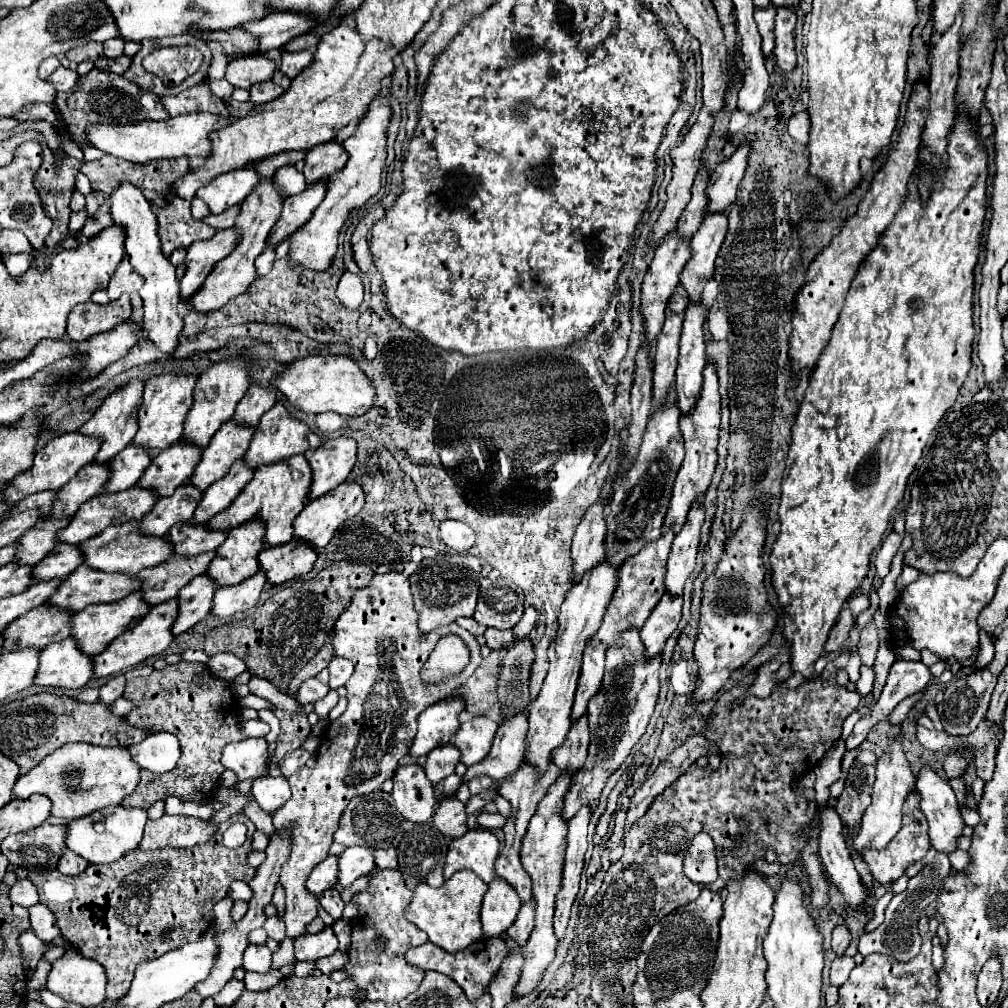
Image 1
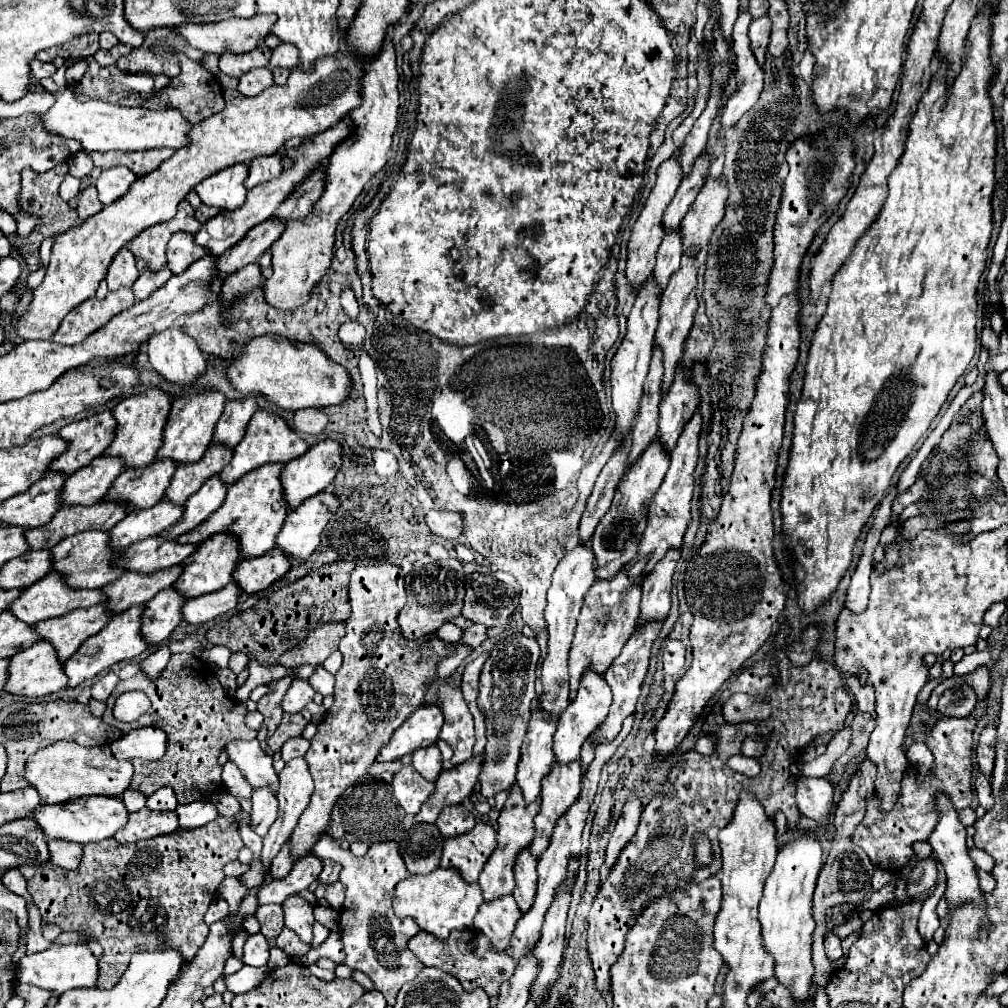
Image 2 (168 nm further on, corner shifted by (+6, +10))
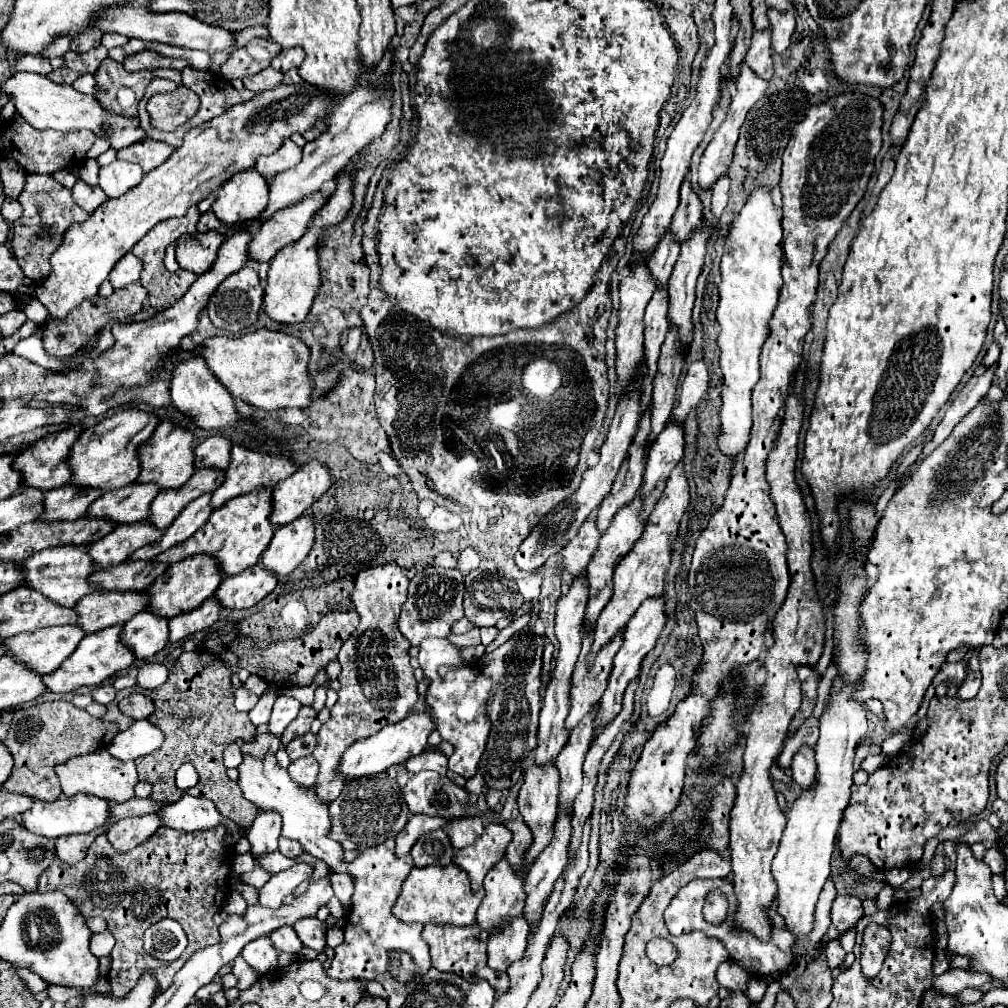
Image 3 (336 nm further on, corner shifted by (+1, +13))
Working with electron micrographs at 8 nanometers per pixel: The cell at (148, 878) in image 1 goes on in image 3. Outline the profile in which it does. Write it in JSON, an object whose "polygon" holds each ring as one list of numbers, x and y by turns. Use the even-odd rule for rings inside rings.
{"polygon":[[225,826,197,830,191,834,159,828,145,844,129,852,117,852,105,836,99,836,81,862,69,866,57,858,41,874,39,892,61,890,71,898,71,902,75,902,81,914,103,916,107,920,109,932,117,940,111,956,113,966,107,976,115,998,125,998,139,982,139,976,147,970,155,974,159,992,163,992,171,986,175,972,191,958,193,952,219,942,219,930,213,922,213,914,221,910,229,892,227,876,233,860,233,852,227,848,223,836],[163,918,177,920,189,938,179,962,163,964,143,950,143,932]]}

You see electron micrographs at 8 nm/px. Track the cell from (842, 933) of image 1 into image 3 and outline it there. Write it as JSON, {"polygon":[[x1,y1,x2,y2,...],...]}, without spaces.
{"polygon":[[831,940,829,944,827,944,827,950,825,950,825,956,827,956,827,964,829,964,829,968,833,970,833,968,839,968,841,964,843,964,843,960,845,960,845,950,841,948,841,944,837,942,837,940]]}

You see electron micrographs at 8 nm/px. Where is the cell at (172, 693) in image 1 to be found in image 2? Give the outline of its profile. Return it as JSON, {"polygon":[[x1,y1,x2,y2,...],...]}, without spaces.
{"polygon":[[180,653,170,655,166,669,158,681,146,681,144,673,136,673,128,681,120,681,106,701,102,719,108,725,117,722,113,708,118,698,130,689,144,691,151,701,148,712,139,719,137,726,155,724,168,735,168,751,160,761,145,761,134,758,134,777,130,789,140,791,150,797,160,787,172,787,179,804,191,803,215,793,222,785,222,766,218,765,218,755,224,745,232,739,254,739,256,731,248,729,244,723,246,707,244,703,230,697,220,681,214,677,212,669,194,655]]}

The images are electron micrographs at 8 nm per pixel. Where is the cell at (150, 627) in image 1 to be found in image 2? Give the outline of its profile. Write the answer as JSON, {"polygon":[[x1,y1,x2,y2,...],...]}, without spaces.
{"polygon":[[136,605,134,609,128,609,126,613,118,613,118,617,112,617,110,623,90,639,86,639,80,649,64,663,64,671,70,677,70,685,80,685,86,679,92,679,100,671,108,669,110,665,124,661,124,659,134,659,136,655,144,653,148,649,146,641,142,641,142,635,138,633,138,625,142,625,142,609,144,605]]}

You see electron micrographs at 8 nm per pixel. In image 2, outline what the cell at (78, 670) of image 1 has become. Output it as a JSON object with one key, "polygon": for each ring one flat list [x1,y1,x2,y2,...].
{"polygon":[[36,641,34,645,16,653,10,659,8,683,4,687,4,693,16,693,16,695,24,695,28,699,38,699,38,697,62,691,66,687,68,687,68,677,64,673,64,663,58,659,56,649,50,645,50,641]]}

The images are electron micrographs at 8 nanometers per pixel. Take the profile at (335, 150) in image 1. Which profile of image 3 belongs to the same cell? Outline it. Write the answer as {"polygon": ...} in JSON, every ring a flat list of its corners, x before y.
{"polygon":[[321,192,307,194,303,202,289,206,287,210,279,210,273,214,263,226,255,232,253,240,249,242,249,258,255,262,269,262,281,248,295,244,307,230,309,220,317,210,325,206]]}

